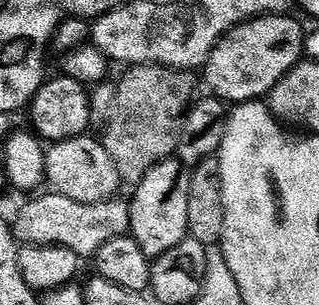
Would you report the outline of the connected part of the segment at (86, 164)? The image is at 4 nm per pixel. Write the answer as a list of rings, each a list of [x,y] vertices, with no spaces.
[[[84,135],[75,139],[55,140],[44,152],[44,184],[50,192],[76,202],[98,202],[111,199],[121,187],[115,164],[101,141]]]

